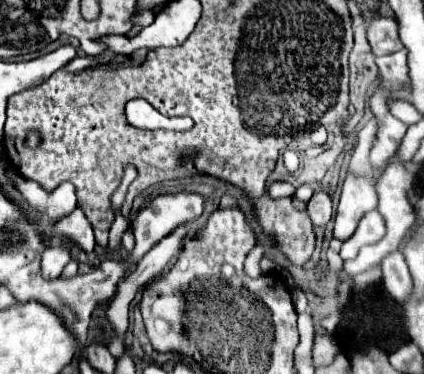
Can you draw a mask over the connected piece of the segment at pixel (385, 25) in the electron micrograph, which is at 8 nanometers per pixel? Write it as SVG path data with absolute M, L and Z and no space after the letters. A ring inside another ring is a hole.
M373 18L373 22L367 28L367 40L375 56L385 56L403 48L399 40L399 24L395 18Z

